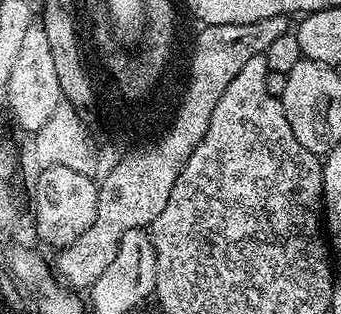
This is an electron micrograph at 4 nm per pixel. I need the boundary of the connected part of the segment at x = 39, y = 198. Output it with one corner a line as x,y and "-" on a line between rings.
54,165
53,167
44,167
41,175
36,179
36,188
32,191
32,203
36,206
36,235
44,243
49,243
55,249
69,247
90,225
94,225
94,217
98,209
98,186
97,180
92,175
83,175
78,173
78,169
66,169
66,165

